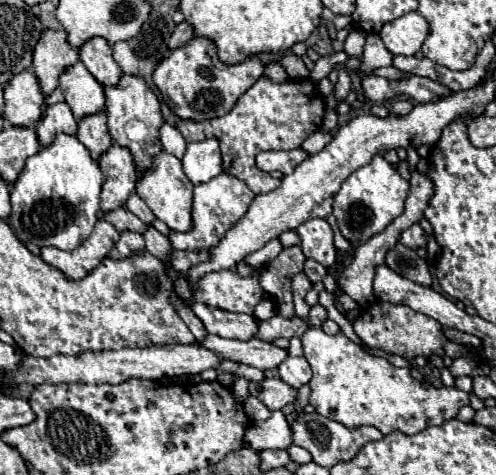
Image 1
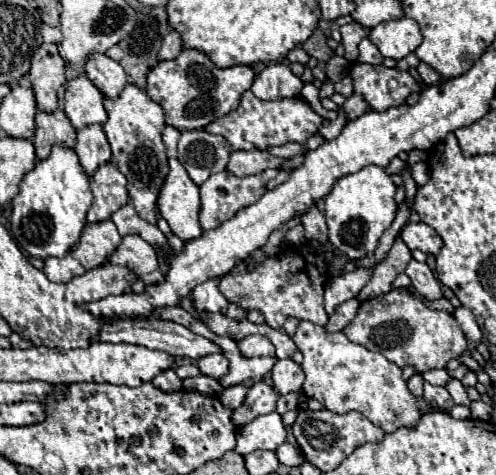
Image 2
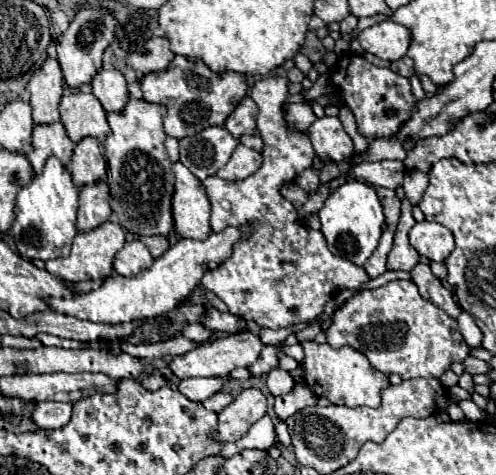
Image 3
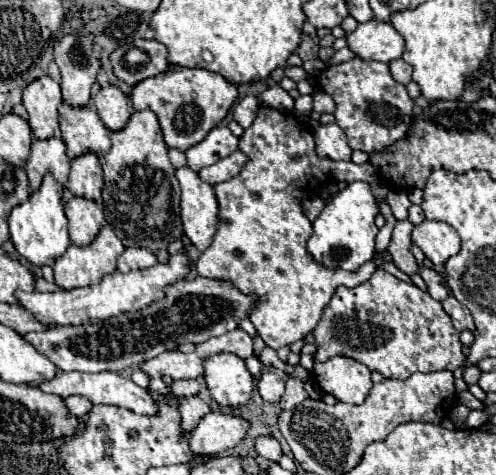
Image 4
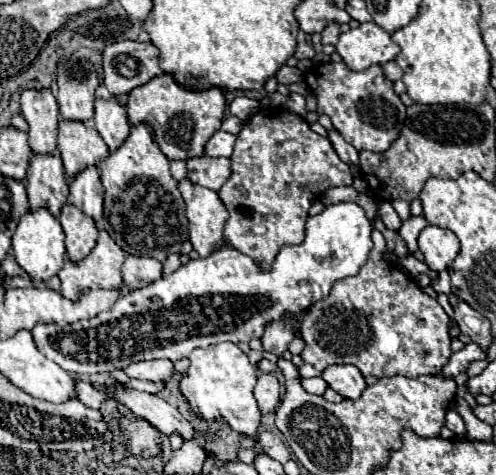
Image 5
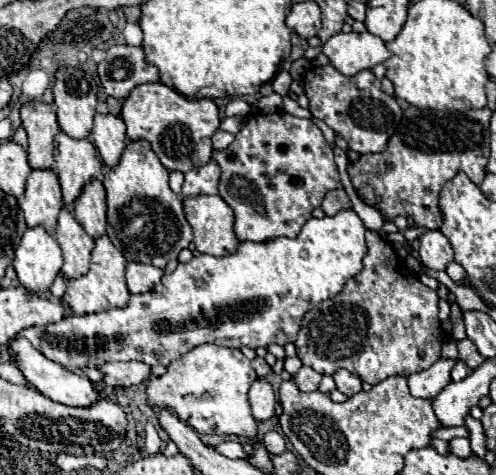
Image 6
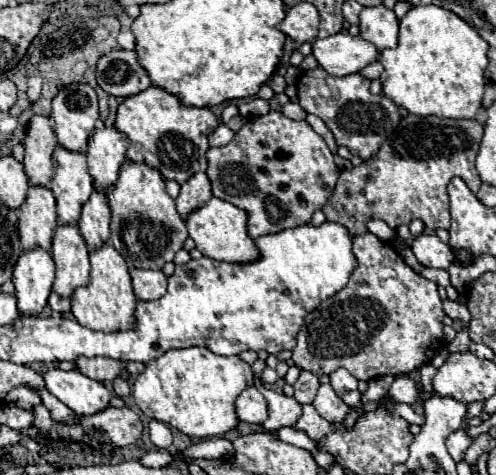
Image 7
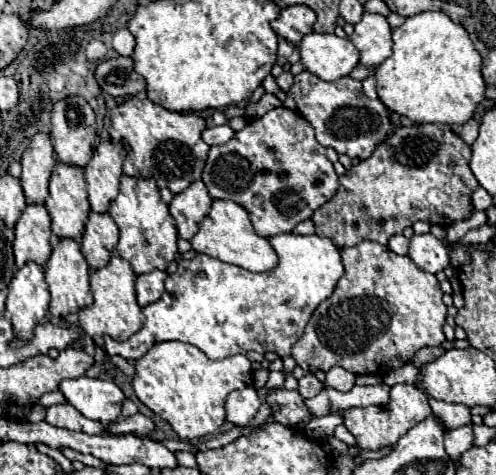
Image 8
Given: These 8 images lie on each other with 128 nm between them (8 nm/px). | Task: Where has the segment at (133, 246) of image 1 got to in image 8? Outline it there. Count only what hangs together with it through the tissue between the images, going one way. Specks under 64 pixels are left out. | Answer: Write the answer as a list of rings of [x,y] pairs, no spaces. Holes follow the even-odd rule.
[[[160,270],[136,276],[136,296],[138,296],[140,306],[160,300],[160,296],[164,294],[164,278],[166,276],[168,274],[160,272]]]

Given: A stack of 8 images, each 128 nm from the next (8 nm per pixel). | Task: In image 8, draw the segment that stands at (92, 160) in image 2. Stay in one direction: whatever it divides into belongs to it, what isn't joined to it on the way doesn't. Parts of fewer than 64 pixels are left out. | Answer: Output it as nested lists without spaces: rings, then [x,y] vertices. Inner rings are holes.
[[[90,210],[80,246],[82,246],[82,254],[88,260],[92,270],[102,268],[108,262],[108,258],[114,252],[116,240],[118,240],[118,226],[110,218],[110,214],[108,212],[98,214],[98,212]]]

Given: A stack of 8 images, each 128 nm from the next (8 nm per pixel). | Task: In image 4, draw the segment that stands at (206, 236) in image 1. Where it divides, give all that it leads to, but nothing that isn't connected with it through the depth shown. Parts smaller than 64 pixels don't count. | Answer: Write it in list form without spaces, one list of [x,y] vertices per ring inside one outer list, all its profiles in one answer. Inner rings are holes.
[[[260,106],[256,120],[252,128],[244,130],[244,136],[240,138],[238,148],[250,156],[250,164],[242,168],[238,176],[234,176],[228,182],[220,182],[214,186],[216,198],[218,198],[218,228],[214,242],[210,244],[208,250],[204,250],[196,262],[196,270],[204,278],[212,280],[226,280],[232,286],[236,286],[242,294],[254,296],[254,306],[248,314],[250,322],[256,326],[258,334],[266,342],[266,346],[278,350],[284,344],[292,344],[298,338],[304,338],[308,332],[316,328],[320,322],[320,316],[326,308],[326,304],[332,300],[336,288],[346,286],[346,288],[356,288],[364,284],[376,266],[384,260],[390,260],[388,252],[382,252],[380,256],[372,258],[370,262],[362,264],[356,272],[348,272],[342,268],[326,268],[322,262],[314,260],[314,256],[308,252],[306,242],[312,236],[312,224],[308,218],[302,214],[302,198],[310,196],[310,190],[314,192],[318,186],[322,186],[326,180],[346,180],[346,182],[374,182],[376,178],[376,168],[366,162],[366,164],[354,164],[354,162],[334,162],[334,160],[324,160],[318,158],[314,152],[314,136],[312,130],[300,122],[294,114],[280,112],[270,106]]]

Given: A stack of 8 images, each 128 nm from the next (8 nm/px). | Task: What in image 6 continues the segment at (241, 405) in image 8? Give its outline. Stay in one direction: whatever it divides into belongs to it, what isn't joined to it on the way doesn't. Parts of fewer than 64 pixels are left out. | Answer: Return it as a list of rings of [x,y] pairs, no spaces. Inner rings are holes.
[[[258,378],[250,388],[250,406],[256,420],[270,420],[276,412],[276,394],[270,382],[264,378]]]

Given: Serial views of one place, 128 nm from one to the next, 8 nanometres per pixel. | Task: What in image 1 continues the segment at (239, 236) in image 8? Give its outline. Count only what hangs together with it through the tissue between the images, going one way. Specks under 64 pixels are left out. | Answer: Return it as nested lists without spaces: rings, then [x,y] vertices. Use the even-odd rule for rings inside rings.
[[[164,150],[158,156],[154,156],[152,166],[136,182],[136,194],[148,204],[152,214],[158,220],[162,220],[170,230],[176,230],[176,232],[190,230],[190,226],[192,226],[192,218],[190,218],[192,182],[184,174],[182,162],[176,156],[172,156],[172,154],[164,152]]]

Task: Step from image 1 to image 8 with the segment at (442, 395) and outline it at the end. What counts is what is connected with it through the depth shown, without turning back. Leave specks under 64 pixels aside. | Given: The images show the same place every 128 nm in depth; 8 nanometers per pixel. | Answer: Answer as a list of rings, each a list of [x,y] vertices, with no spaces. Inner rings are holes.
[[[336,366],[326,374],[324,386],[332,388],[332,390],[338,390],[338,392],[350,392],[354,388],[354,382],[356,382],[356,374]]]

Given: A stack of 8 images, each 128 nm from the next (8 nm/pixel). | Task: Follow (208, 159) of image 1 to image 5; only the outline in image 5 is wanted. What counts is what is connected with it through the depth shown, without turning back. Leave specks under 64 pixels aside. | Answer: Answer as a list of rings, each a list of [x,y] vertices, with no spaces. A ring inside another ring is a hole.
[[[218,130],[206,144],[204,148],[204,156],[216,158],[216,156],[232,156],[232,148],[234,148],[236,136],[232,136],[230,132]]]

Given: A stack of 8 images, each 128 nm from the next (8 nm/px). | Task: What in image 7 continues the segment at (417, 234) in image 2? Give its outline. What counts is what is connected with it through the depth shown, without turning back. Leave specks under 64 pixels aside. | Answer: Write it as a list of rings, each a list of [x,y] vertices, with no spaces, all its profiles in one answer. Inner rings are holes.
[[[422,234],[414,238],[412,252],[416,254],[418,262],[428,268],[448,270],[448,266],[454,262],[454,252],[436,234]]]

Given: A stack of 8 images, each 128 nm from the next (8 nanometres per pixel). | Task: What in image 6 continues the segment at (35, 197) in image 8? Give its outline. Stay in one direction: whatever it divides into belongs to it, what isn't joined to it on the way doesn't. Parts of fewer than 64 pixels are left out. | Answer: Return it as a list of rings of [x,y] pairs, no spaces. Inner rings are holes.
[[[32,100],[22,104],[22,126],[28,132],[28,162],[32,168],[54,168],[54,136],[60,132],[52,104]]]

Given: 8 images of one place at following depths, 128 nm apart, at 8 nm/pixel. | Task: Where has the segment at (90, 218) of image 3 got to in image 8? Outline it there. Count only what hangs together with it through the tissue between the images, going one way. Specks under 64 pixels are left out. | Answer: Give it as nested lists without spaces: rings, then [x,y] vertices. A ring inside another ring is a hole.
[[[58,238],[54,242],[54,250],[48,258],[48,262],[44,264],[44,272],[46,272],[46,280],[48,280],[48,288],[50,288],[50,314],[56,318],[64,318],[70,312],[78,312],[82,306],[88,306],[92,302],[92,294],[88,288],[88,278],[90,278],[90,270],[88,270],[88,262],[80,250],[80,242],[74,238]]]

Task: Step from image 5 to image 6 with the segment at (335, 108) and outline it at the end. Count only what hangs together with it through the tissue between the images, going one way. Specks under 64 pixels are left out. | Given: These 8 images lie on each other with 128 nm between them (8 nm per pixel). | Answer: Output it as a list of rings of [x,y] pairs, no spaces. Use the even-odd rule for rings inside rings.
[[[332,64],[314,66],[304,74],[304,92],[310,98],[312,116],[324,120],[348,142],[348,148],[358,154],[384,152],[388,138],[402,120],[402,108],[394,96],[380,90],[380,80],[372,70],[362,70],[356,76],[344,76]]]

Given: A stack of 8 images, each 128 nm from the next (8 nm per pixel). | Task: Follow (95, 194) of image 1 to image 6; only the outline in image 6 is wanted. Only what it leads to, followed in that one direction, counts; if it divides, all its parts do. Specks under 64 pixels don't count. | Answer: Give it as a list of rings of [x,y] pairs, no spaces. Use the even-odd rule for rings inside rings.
[[[34,226],[24,232],[12,264],[24,288],[44,294],[62,268],[62,250],[44,226]]]

